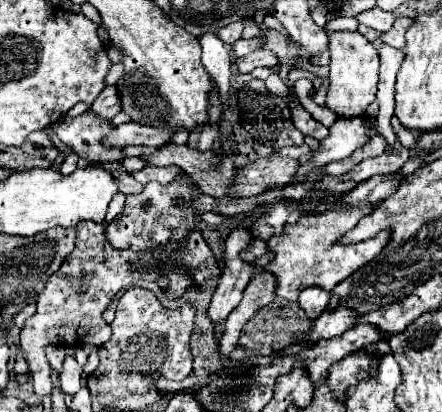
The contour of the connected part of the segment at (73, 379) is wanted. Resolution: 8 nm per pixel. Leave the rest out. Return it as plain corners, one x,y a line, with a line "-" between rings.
66,358
64,368
62,368
62,376
60,376
60,386
62,386
62,390
64,390
66,394
74,396
74,394
80,390
80,386
82,386
80,378
82,378
82,368
78,366
78,362
76,362
74,358

